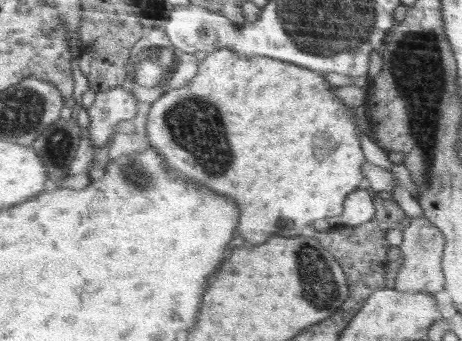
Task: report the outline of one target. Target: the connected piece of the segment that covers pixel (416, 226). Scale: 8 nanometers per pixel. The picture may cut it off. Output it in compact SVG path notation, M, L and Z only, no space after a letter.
M418 216L418 218L411 218L402 228L403 242L398 246L402 251L401 260L404 263L400 264L400 268L395 278L395 288L397 291L404 293L430 293L430 295L436 294L444 288L444 267L441 262L444 260L444 238L441 231L437 228L436 224L430 222L424 216Z

